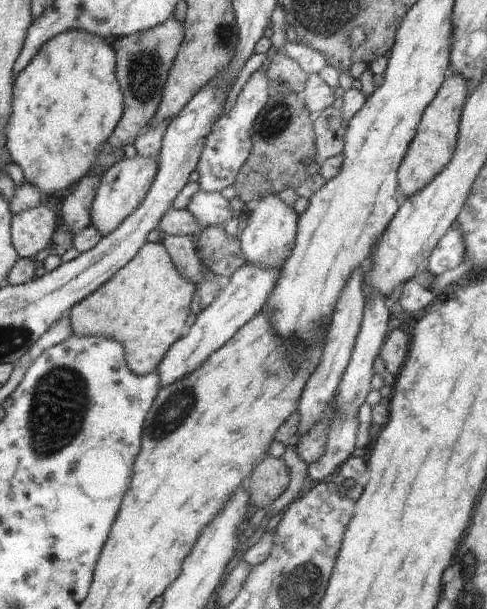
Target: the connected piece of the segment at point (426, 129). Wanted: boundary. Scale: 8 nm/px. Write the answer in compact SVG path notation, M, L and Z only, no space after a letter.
M448 73L444 83L440 85L436 97L428 103L428 108L424 109L416 136L412 139L397 170L398 187L406 197L424 189L428 185L428 181L432 181L452 159L452 153L456 149L456 141L459 141L461 112L468 96L468 83L464 81L464 77L458 73Z

